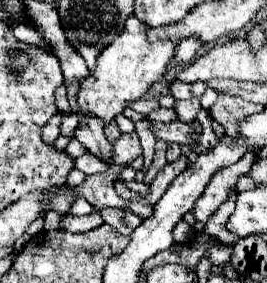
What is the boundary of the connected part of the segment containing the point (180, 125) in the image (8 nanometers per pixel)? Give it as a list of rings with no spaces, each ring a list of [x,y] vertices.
[[[145,118],[145,120],[151,124],[153,136],[155,136],[157,140],[167,142],[167,144],[171,144],[171,142],[183,144],[183,142],[187,142],[187,136],[189,136],[189,132],[191,132],[191,124],[185,124],[185,122],[179,122],[179,120],[169,122],[169,124],[165,124],[165,122],[155,122],[155,120],[151,120],[151,118]]]

